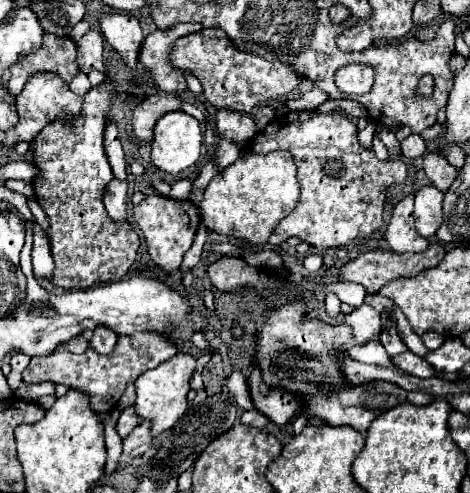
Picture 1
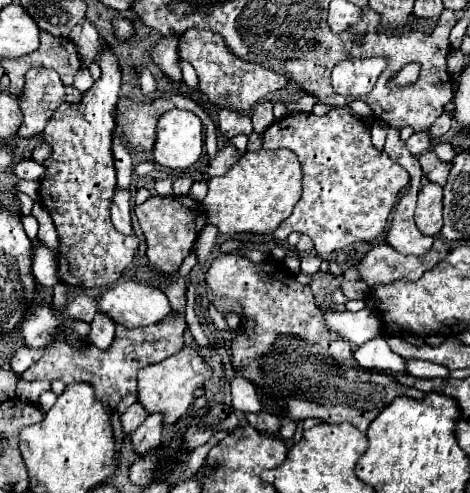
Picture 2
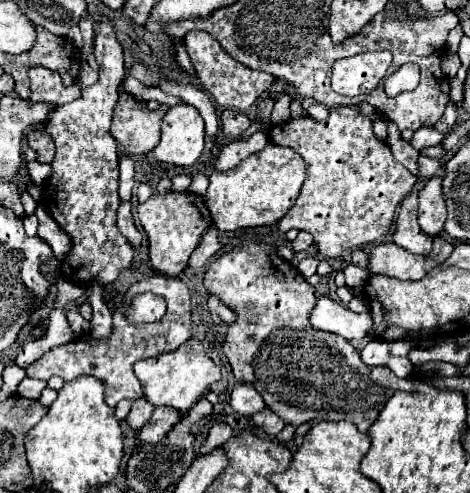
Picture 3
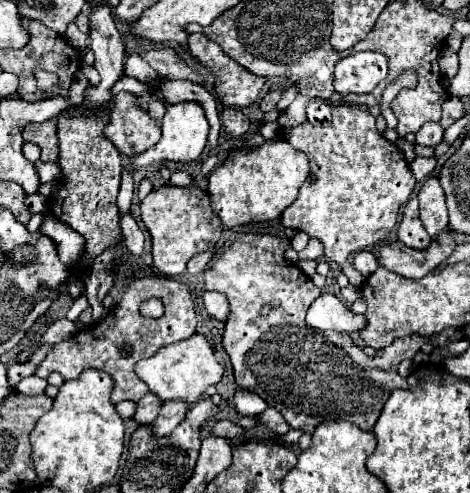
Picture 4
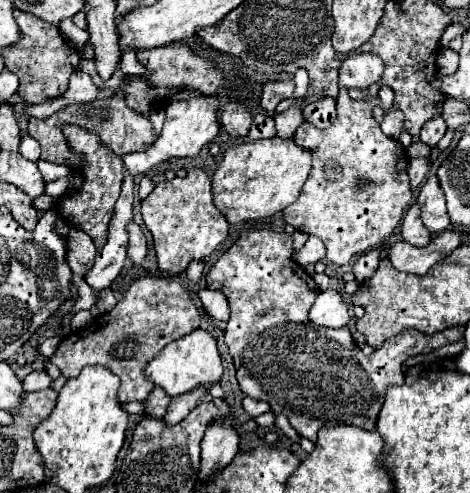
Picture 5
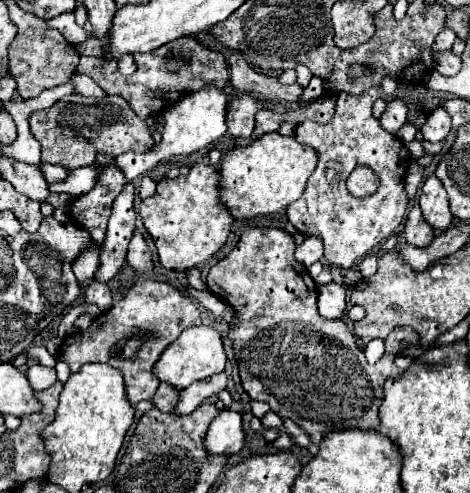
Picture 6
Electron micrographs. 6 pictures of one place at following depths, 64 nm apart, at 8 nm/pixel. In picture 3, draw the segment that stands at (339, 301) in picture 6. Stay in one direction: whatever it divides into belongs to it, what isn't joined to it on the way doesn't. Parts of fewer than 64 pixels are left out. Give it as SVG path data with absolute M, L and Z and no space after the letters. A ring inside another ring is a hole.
M322 296L318 298L316 308L312 312L312 326L344 336L350 342L360 342L372 332L374 322L372 316L360 316L352 312L348 306L340 304L338 300Z

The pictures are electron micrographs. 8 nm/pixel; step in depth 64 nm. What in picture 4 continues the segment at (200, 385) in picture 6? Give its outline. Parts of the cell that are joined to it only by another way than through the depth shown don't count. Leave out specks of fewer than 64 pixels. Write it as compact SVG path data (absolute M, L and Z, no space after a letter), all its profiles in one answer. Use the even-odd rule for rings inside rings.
M168 402L162 404L156 420L150 424L150 430L154 436L168 436L186 416L188 412L188 404L180 404L180 402Z

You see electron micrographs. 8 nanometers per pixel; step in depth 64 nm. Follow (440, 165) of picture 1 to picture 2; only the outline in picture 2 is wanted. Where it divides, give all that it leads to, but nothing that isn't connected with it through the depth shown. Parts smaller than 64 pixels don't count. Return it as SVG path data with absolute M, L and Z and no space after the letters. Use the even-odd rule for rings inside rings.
M422 164L422 170L424 170L424 176L430 180L430 182L436 182L440 186L446 184L448 180L448 174L450 174L450 164Z

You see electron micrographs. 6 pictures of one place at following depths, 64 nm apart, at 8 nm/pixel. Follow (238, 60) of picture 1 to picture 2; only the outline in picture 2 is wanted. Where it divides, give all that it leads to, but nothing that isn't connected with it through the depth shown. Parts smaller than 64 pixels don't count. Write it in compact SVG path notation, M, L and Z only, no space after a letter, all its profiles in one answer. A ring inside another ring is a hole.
M190 28L180 36L178 44L178 58L186 60L194 66L198 80L200 80L200 92L206 94L208 102L212 102L218 108L230 108L238 112L248 112L256 102L266 98L268 94L286 88L288 78L262 66L262 64L252 64L248 60L242 60L234 56L224 38L220 34L210 32L210 30L196 30Z

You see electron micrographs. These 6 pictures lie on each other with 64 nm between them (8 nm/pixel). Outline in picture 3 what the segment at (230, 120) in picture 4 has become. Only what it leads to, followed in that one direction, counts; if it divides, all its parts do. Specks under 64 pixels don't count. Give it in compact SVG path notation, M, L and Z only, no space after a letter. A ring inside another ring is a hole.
M224 110L220 114L220 126L226 136L238 138L238 134L242 134L244 130L250 128L250 118L238 110Z

